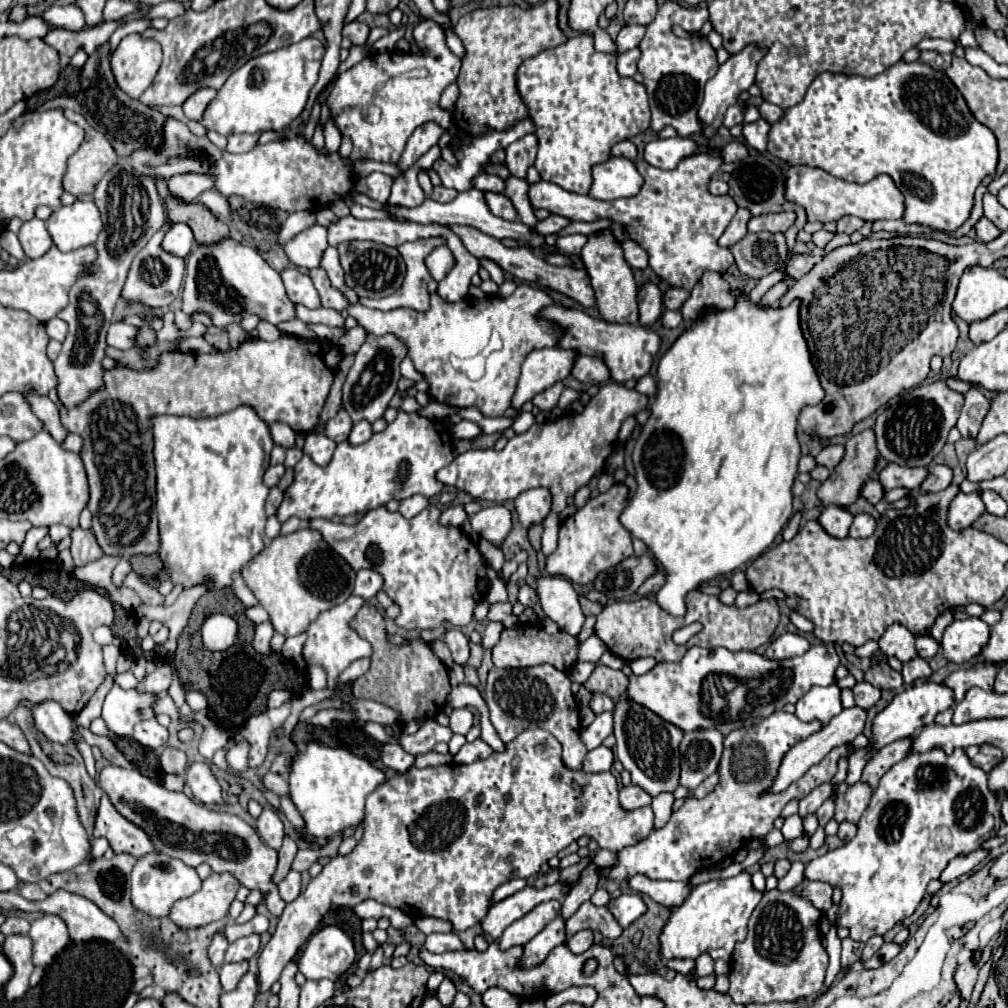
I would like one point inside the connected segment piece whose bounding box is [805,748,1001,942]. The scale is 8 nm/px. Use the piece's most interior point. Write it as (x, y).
(929, 807)

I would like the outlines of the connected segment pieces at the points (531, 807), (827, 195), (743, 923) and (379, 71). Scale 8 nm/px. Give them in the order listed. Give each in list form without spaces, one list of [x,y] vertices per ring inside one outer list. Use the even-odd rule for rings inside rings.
[[[537,728],[521,732],[503,752],[493,752],[489,758],[473,764],[451,762],[437,768],[411,766],[403,774],[393,774],[367,796],[363,822],[365,834],[355,850],[347,856],[329,860],[321,874],[285,906],[275,934],[259,954],[261,992],[269,990],[273,982],[279,980],[285,964],[293,960],[301,944],[313,934],[331,904],[353,908],[361,900],[373,898],[381,904],[399,908],[413,918],[443,918],[451,922],[455,930],[467,930],[485,918],[489,898],[499,884],[513,878],[531,878],[539,872],[541,864],[579,836],[589,836],[611,852],[637,844],[653,830],[653,810],[651,806],[625,810],[619,804],[619,782],[611,772],[587,774],[583,770],[565,768],[559,740]]]
[[[791,166],[787,172],[787,192],[789,202],[797,202],[805,208],[809,222],[829,222],[843,216],[857,216],[861,220],[883,220],[883,218],[901,218],[905,212],[905,198],[895,186],[891,176],[877,176],[867,184],[853,184],[841,178],[831,176],[823,168],[813,166]]]
[[[741,872],[733,878],[709,880],[699,884],[681,908],[675,908],[659,936],[663,958],[691,958],[709,954],[713,960],[731,960],[737,942],[747,936],[747,922],[753,908],[759,904],[763,892],[753,888],[751,874]]]
[[[419,22],[413,36],[423,54],[371,54],[343,72],[333,84],[333,90],[327,96],[327,106],[341,134],[353,140],[351,158],[367,156],[377,162],[397,162],[415,128],[429,120],[437,122],[443,130],[451,126],[451,112],[445,112],[439,106],[439,96],[457,80],[461,60],[447,48],[445,32],[437,22]]]

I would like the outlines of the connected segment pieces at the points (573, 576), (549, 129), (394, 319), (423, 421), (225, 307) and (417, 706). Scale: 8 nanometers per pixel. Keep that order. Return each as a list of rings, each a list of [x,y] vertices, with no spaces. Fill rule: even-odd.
[[[613,484],[611,490],[599,494],[597,498],[591,498],[581,510],[561,522],[559,546],[551,556],[547,556],[547,572],[551,576],[563,576],[575,584],[585,586],[591,584],[597,574],[633,556],[631,534],[619,522],[619,516],[627,506],[627,492],[629,490],[625,484]]]
[[[579,34],[557,48],[547,48],[537,56],[523,60],[517,70],[517,92],[529,108],[529,118],[533,120],[535,136],[539,138],[539,152],[535,160],[537,172],[543,180],[577,194],[589,192],[593,184],[591,168],[609,158],[613,144],[645,132],[651,124],[647,88],[633,78],[619,76],[615,56],[597,52],[591,34]]]
[[[313,268],[309,272],[319,296],[321,306],[347,310],[369,334],[393,334],[405,348],[407,356],[413,360],[415,370],[423,374],[429,384],[433,400],[457,406],[457,408],[479,408],[483,416],[503,416],[511,406],[513,392],[521,374],[521,364],[531,350],[555,346],[561,332],[551,322],[537,318],[537,312],[551,304],[547,292],[533,288],[529,284],[519,286],[509,298],[487,296],[483,302],[465,298],[461,302],[445,302],[437,294],[431,294],[431,308],[427,312],[413,312],[411,308],[395,308],[389,312],[371,310],[357,304],[349,304],[343,292],[333,288],[325,270]],[[493,330],[499,334],[503,346],[501,350],[489,348]]]
[[[399,410],[397,418],[365,444],[351,446],[349,442],[341,442],[327,466],[317,466],[305,454],[295,466],[295,480],[285,490],[277,518],[279,522],[285,522],[289,516],[299,516],[305,522],[325,518],[355,524],[357,514],[385,506],[393,498],[403,500],[413,494],[425,498],[435,496],[443,488],[443,484],[435,480],[435,474],[449,466],[451,460],[451,434],[443,424]]]
[[[225,238],[213,244],[199,244],[191,250],[187,256],[187,276],[181,296],[183,312],[193,314],[201,310],[211,318],[213,326],[219,328],[241,322],[249,314],[257,314],[261,320],[271,324],[295,318],[293,302],[285,294],[279,272],[273,270],[257,250],[233,238]]]
[[[363,606],[351,622],[351,628],[373,646],[371,666],[367,674],[357,678],[353,684],[353,694],[357,698],[369,698],[393,708],[399,714],[399,724],[407,724],[413,718],[435,718],[439,710],[447,704],[447,694],[451,690],[445,664],[431,652],[429,644],[423,640],[411,640],[405,646],[391,646],[385,640],[385,620],[377,608]]]

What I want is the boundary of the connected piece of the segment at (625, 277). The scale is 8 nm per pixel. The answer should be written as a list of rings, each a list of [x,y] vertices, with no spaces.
[[[591,236],[581,252],[581,260],[591,278],[601,318],[607,322],[619,322],[619,324],[639,324],[637,284],[633,280],[631,266],[623,258],[621,246],[613,244],[609,236]]]

